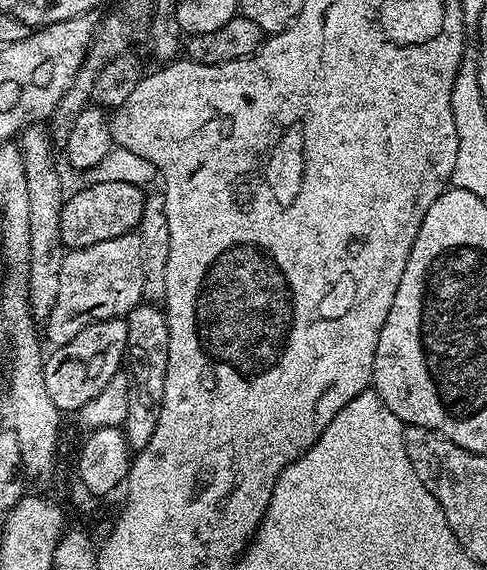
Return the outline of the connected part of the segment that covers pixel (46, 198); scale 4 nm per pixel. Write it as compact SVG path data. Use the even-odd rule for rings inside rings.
M30 122L19 133L19 146L23 157L23 173L27 177L27 201L29 212L29 232L31 233L31 253L29 254L29 311L34 320L43 321L55 307L55 297L59 293L59 269L67 254L59 237L59 217L61 216L61 179L57 176L57 163L53 160L53 137L44 122Z

